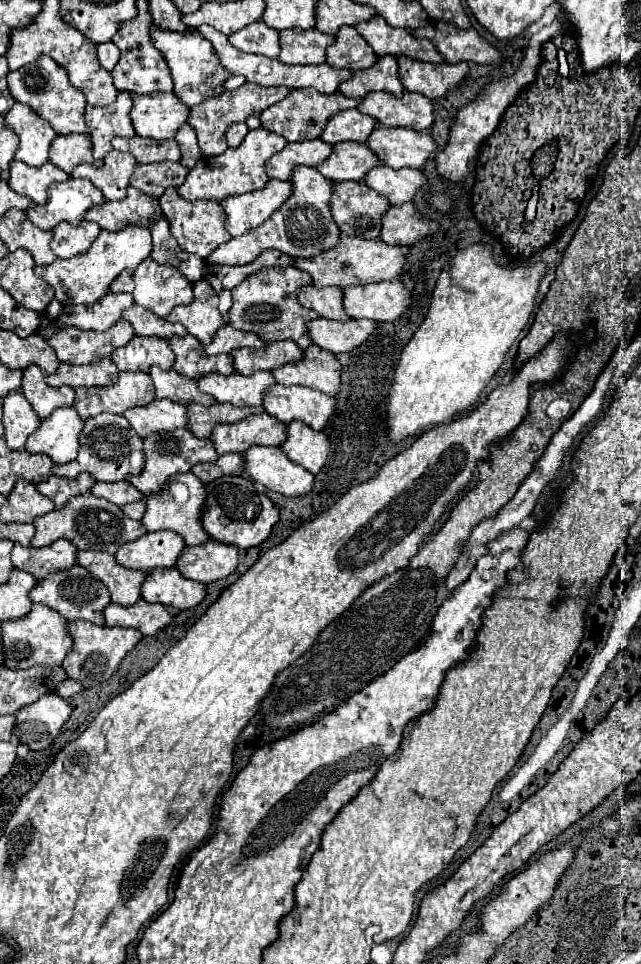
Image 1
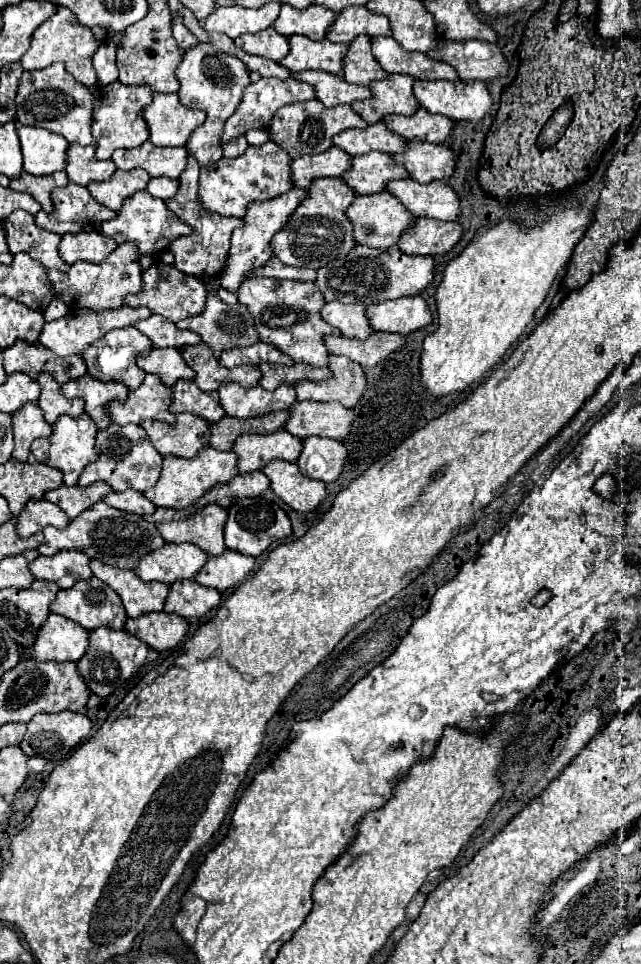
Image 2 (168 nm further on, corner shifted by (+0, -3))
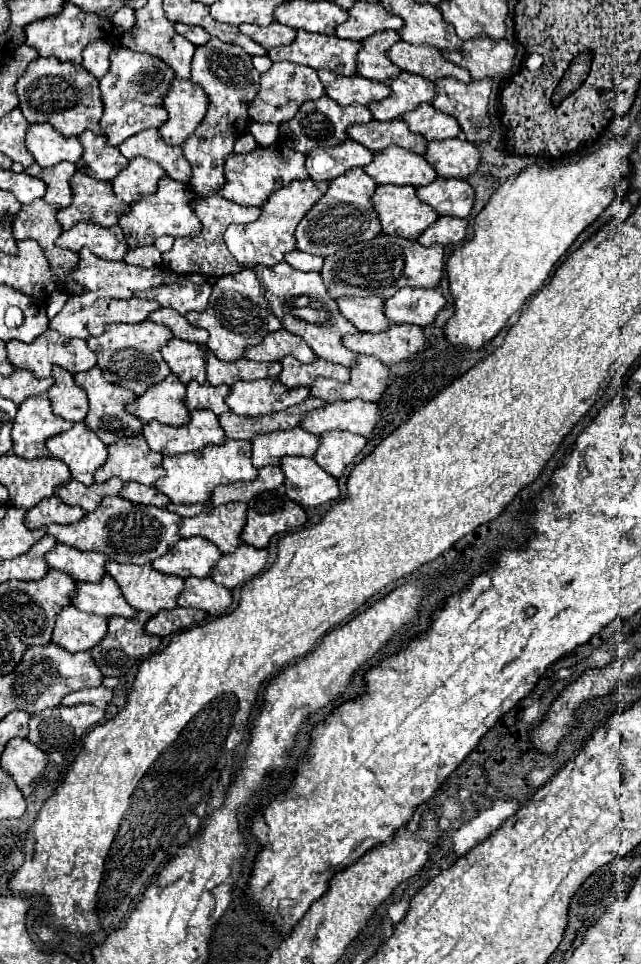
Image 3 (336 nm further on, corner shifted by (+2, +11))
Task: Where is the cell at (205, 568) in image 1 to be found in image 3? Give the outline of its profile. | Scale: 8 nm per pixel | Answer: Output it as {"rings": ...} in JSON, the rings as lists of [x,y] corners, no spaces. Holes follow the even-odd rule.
{"rings":[[[242,544],[234,554],[224,554],[216,568],[212,570],[212,580],[216,584],[234,590],[238,584],[248,582],[248,578],[258,576],[268,562],[268,550],[258,550],[254,546]]]}

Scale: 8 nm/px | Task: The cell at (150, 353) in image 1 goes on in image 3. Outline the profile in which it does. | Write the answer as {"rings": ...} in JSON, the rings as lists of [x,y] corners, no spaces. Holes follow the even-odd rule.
{"rings":[[[172,338],[162,348],[162,356],[182,384],[188,384],[192,380],[198,384],[206,382],[206,350],[198,344]]]}

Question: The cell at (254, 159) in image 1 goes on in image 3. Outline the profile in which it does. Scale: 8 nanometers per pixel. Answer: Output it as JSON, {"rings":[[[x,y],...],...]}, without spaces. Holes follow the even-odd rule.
{"rings":[[[280,142],[272,144],[270,148],[254,148],[250,154],[230,154],[226,158],[226,184],[220,190],[220,196],[242,204],[242,206],[264,206],[264,202],[270,198],[274,190],[280,190],[288,182],[294,180],[308,180],[306,174],[306,156],[298,154],[296,150],[290,150],[282,146]]]}

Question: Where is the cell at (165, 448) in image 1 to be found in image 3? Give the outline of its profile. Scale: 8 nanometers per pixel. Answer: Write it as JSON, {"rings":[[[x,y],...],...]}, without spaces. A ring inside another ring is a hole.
{"rings":[[[226,440],[222,446],[206,446],[194,454],[178,454],[178,456],[164,456],[164,470],[166,476],[156,482],[156,488],[166,494],[172,504],[204,504],[210,500],[210,494],[220,484],[240,482],[240,480],[254,480],[258,470],[252,466],[250,460],[252,442],[246,440]]]}

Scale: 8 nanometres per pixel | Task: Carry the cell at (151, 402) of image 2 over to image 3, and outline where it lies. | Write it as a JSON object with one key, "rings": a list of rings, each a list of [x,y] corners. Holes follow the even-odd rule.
{"rings":[[[170,374],[164,382],[148,388],[146,394],[136,398],[138,402],[128,406],[128,412],[140,420],[156,420],[160,424],[184,426],[190,422],[190,412],[184,404],[186,386],[178,380],[176,374]]]}

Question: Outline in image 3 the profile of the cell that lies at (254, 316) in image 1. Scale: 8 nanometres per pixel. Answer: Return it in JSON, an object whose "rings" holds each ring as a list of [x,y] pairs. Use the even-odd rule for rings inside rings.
{"rings":[[[280,262],[274,268],[256,266],[254,272],[258,280],[262,282],[262,290],[264,290],[266,300],[270,302],[272,312],[276,314],[278,320],[284,322],[286,330],[304,338],[308,346],[318,354],[318,358],[324,358],[334,364],[342,364],[346,368],[356,366],[358,354],[348,350],[342,344],[342,338],[346,334],[358,334],[360,330],[340,314],[336,300],[330,298],[318,272],[298,272],[286,262]]]}

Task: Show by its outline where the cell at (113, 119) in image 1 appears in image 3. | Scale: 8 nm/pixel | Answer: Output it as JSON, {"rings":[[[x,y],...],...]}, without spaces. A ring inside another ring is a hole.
{"rings":[[[116,48],[110,52],[110,70],[100,80],[104,102],[104,116],[100,120],[100,128],[112,146],[122,144],[136,132],[158,128],[166,122],[168,114],[162,108],[162,96],[166,94],[174,78],[174,70],[170,70],[170,66],[164,66],[164,62],[160,58],[154,58],[152,54],[132,52],[128,48]]]}

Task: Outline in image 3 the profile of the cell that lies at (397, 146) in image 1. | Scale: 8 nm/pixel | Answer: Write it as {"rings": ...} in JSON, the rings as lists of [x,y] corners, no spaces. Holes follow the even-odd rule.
{"rings":[[[458,138],[428,142],[428,152],[424,156],[442,178],[464,180],[474,174],[480,164],[480,150],[474,144]]]}

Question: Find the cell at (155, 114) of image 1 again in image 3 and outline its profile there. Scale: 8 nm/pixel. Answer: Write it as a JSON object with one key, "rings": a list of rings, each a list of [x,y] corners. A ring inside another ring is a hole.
{"rings":[[[176,78],[164,98],[164,108],[168,110],[170,118],[164,126],[160,126],[162,138],[172,146],[184,144],[202,124],[208,104],[210,100],[198,84]]]}

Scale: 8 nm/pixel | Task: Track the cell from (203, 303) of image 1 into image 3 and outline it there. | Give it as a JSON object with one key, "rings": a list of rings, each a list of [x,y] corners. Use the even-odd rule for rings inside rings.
{"rings":[[[246,268],[232,276],[224,276],[218,282],[220,284],[214,284],[212,288],[210,306],[204,312],[188,312],[186,318],[196,328],[204,328],[210,332],[206,346],[216,354],[216,358],[220,358],[222,362],[236,362],[244,358],[244,350],[248,346],[258,346],[266,334],[280,330],[282,322],[270,312],[268,302],[262,294],[260,280],[256,278],[252,268]]]}

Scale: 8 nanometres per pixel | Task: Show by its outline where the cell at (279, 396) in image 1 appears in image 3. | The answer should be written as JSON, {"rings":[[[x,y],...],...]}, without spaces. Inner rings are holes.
{"rings":[[[332,402],[320,410],[312,410],[302,420],[302,428],[316,436],[328,430],[346,430],[354,434],[362,434],[366,438],[372,436],[376,424],[380,422],[380,408],[374,402]]]}

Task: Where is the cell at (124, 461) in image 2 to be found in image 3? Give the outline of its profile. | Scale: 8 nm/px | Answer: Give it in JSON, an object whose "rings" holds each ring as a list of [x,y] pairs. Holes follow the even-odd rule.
{"rings":[[[124,438],[122,442],[108,446],[108,460],[96,472],[96,482],[106,482],[118,476],[124,482],[140,482],[144,486],[154,486],[158,478],[162,478],[162,454],[152,452],[146,440],[140,438]]]}

